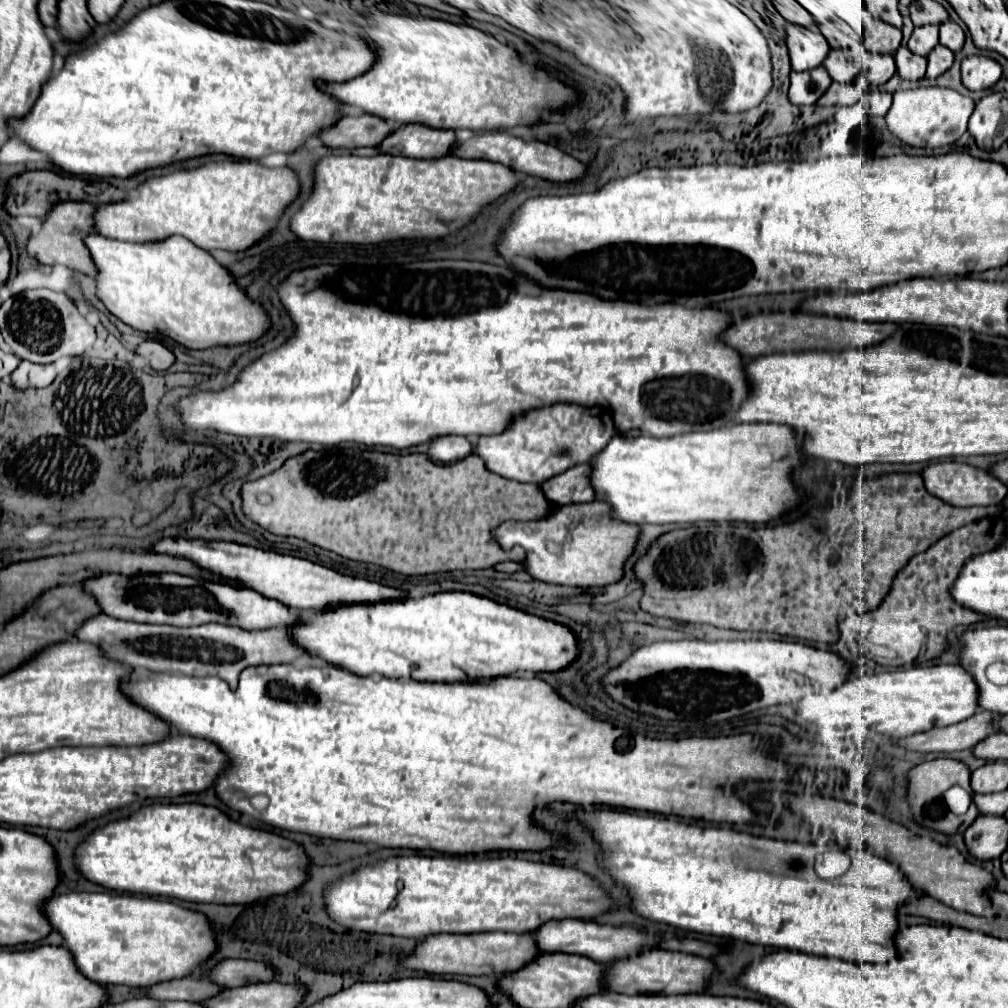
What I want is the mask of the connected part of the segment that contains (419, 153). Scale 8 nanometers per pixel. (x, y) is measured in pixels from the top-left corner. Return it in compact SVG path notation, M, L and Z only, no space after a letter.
M409 124L397 128L379 146L385 154L401 154L407 158L431 158L451 154L451 144L457 136L453 130L437 130L421 124Z

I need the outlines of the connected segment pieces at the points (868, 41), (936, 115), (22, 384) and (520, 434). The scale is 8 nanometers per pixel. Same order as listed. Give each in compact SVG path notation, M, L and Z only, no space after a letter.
M873 20L871 24L865 26L863 40L865 40L865 46L869 52L895 54L895 50L901 44L901 30L887 24L887 22Z
M909 88L893 92L893 106L889 110L889 130L905 144L917 148L939 148L953 144L967 130L967 120L973 114L975 102L951 88Z
M19 362L19 368L15 370L15 374L11 374L11 382L15 384L15 388L43 388L49 386L55 378L55 368L51 364L47 366L39 366L33 362Z
M553 404L547 408L531 410L525 416L513 420L507 430L499 436L481 436L475 440L475 454L481 456L487 468L503 478L517 482L541 484L571 466L585 464L611 440L617 436L611 410L607 408L583 408L577 404Z

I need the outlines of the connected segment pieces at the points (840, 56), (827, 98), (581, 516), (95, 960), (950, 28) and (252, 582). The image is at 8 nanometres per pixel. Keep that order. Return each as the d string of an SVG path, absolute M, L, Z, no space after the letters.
M829 50L823 66L835 82L853 82L859 74L859 64L849 56L847 50Z
M831 84L831 88L819 98L817 104L821 106L851 106L859 102L861 90L855 84Z
M593 500L589 504L567 504L551 512L547 518L535 522L525 522L525 524L503 522L495 530L495 538L505 550L511 550L513 546L525 548L527 552L525 568L533 578L551 584L567 584L567 586L581 586L581 588L609 586L619 582L623 578L623 566L627 558L633 554L639 534L641 534L641 526L623 524L623 520L611 520L611 516L607 516L607 504L603 504L601 500Z
M55 894L45 902L51 926L61 932L79 970L99 984L147 988L159 980L191 976L215 954L215 932L201 912L167 900L113 894Z
M947 20L945 24L941 24L939 42L943 46L947 46L953 52L959 52L963 48L963 40L965 40L965 34L963 34L963 30L961 30L959 24L955 24L953 20Z
M163 538L153 546L155 552L165 552L173 556L183 556L195 562L199 568L207 568L211 572L219 572L219 576L229 576L233 580L241 580L245 588L253 588L259 594L279 600L281 604L299 610L299 612L319 612L319 608L327 608L327 604L375 604L375 600L399 600L399 596L407 596L403 590L383 586L379 582L353 578L347 574L339 574L321 564L283 556L277 552L263 552L259 548L241 546L235 542L205 542L205 540L171 540Z

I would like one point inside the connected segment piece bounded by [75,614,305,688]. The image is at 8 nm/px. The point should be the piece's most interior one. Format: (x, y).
(212, 649)

